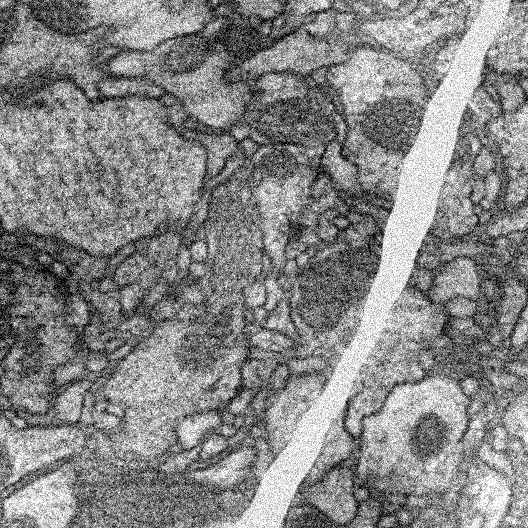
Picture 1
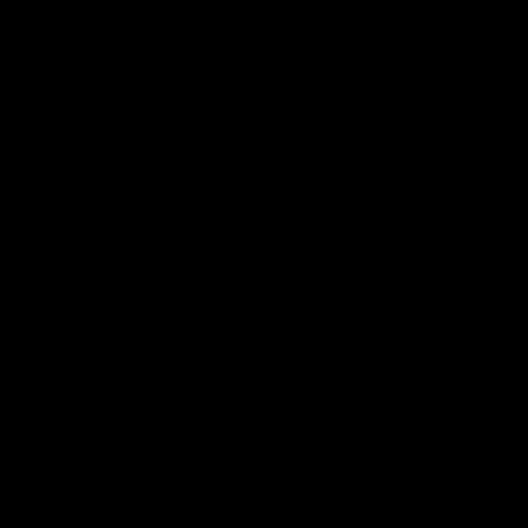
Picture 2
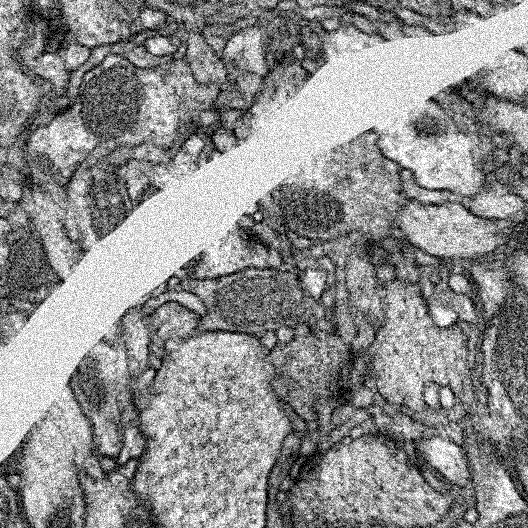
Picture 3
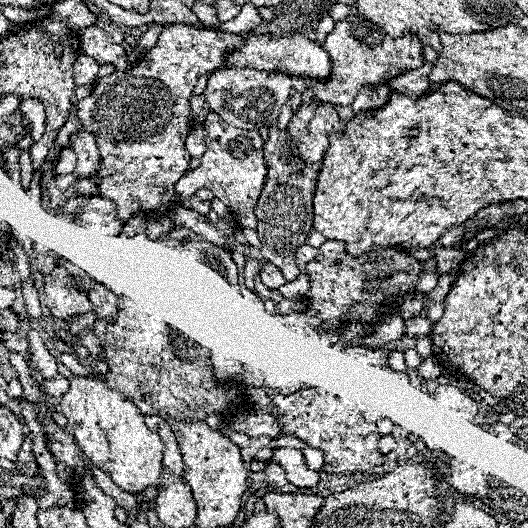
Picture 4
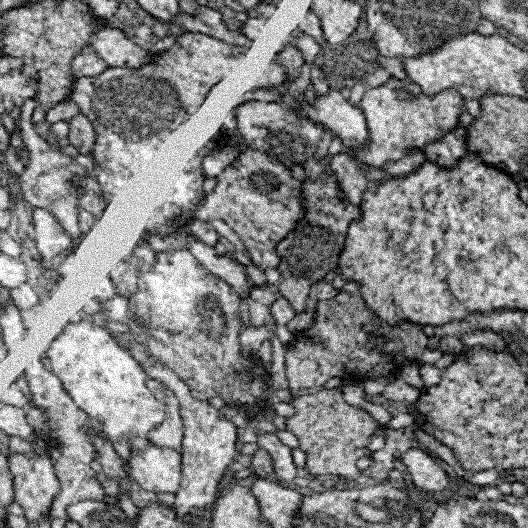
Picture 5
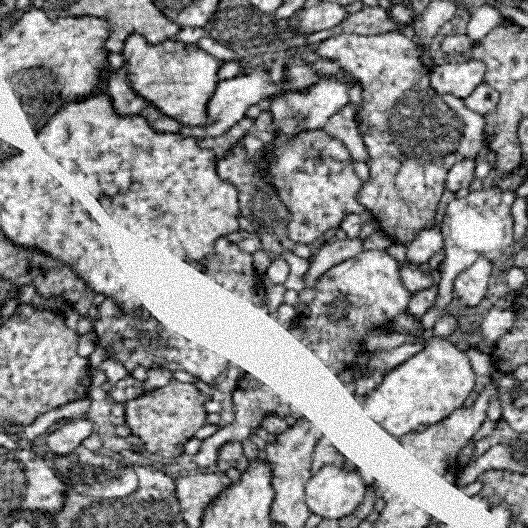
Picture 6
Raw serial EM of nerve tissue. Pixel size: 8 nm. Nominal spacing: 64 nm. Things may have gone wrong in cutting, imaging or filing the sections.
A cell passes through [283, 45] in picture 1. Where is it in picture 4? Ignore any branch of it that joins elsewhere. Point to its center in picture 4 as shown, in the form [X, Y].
[294, 54]

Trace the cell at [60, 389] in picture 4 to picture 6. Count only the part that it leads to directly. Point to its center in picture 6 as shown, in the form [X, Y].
[481, 363]

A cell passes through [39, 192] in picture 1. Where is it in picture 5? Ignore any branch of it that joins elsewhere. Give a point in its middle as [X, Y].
[421, 250]

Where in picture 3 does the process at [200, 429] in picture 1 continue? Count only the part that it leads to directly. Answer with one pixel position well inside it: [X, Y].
[445, 315]

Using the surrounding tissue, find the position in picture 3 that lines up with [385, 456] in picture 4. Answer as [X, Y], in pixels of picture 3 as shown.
[455, 391]

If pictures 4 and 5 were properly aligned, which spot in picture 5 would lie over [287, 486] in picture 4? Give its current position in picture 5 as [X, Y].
[269, 476]

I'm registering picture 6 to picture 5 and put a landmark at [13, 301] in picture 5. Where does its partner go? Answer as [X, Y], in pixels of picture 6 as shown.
[495, 353]

